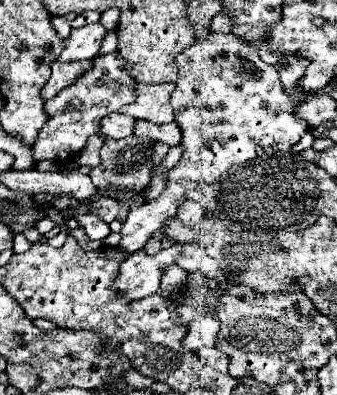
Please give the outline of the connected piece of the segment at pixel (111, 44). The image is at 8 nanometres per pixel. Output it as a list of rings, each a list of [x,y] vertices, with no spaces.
[[[109,30],[105,34],[105,40],[103,40],[101,48],[99,48],[99,54],[109,54],[109,52],[115,52],[115,50],[117,50],[117,34],[113,30]]]

